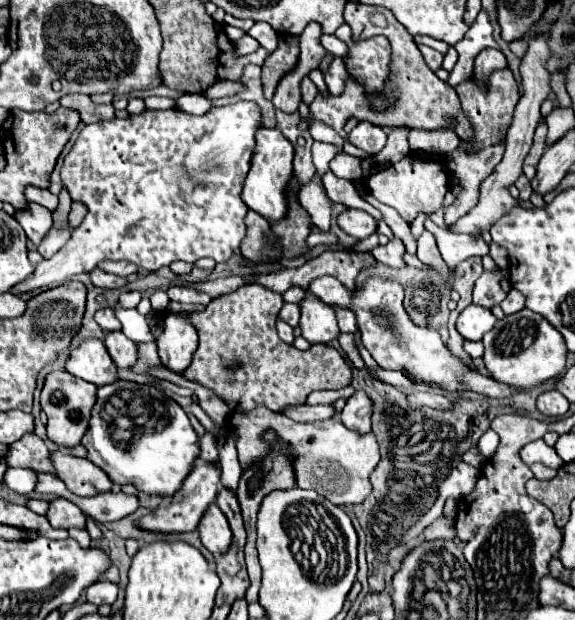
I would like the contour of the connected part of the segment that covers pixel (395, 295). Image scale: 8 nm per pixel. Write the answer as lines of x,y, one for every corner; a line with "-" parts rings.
317,277
311,281
309,293
317,295
323,303
333,303
341,307
349,307
357,315
357,325
363,335
363,345
371,353
371,357
383,367
383,369
395,369
405,375
409,375
415,381
425,381
429,385
439,385
449,391
459,391
459,387
483,393
487,397
511,397
519,393
519,389
511,389
511,385
503,385
501,381
495,381
493,377
485,377
477,371
469,371
457,357
451,355
451,351
443,345
439,333
427,327
417,327
409,319
409,315
403,309
403,287
397,281
371,277
365,281
363,289
349,293
343,289
343,285
335,277

